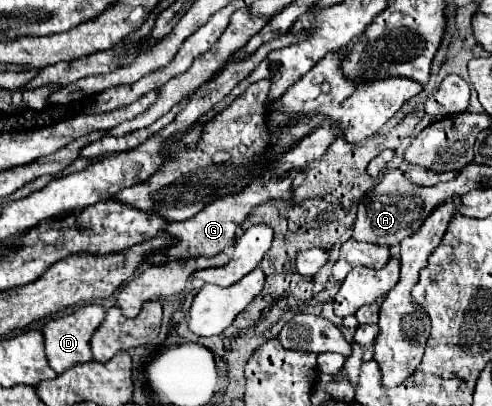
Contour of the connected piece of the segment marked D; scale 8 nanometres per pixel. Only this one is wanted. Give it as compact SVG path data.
M85 305L85 307L77 309L71 315L65 315L65 317L59 317L59 319L51 319L43 327L47 359L49 359L49 365L55 369L55 373L65 373L65 369L69 369L73 365L93 361L89 341L91 341L95 329L101 325L103 319L105 319L105 309L101 305Z

